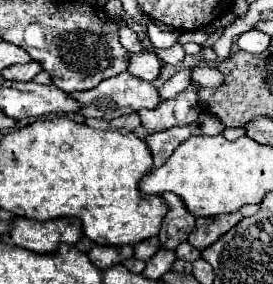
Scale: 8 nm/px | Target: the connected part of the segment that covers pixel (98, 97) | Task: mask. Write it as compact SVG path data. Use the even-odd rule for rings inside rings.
M128 72L118 74L116 78L106 78L106 82L100 82L98 86L94 86L90 90L84 90L84 92L78 92L78 94L70 94L70 96L76 102L80 102L80 110L78 110L80 116L106 118L106 120L138 112L140 108L156 108L158 102L160 102L160 96L158 96L154 86L150 86L148 82L136 78L136 76L128 74Z

